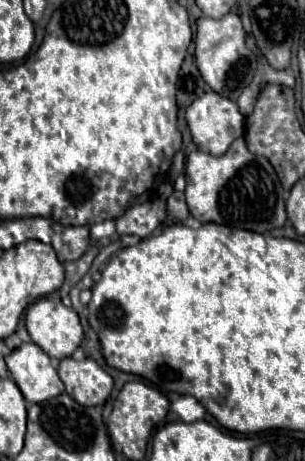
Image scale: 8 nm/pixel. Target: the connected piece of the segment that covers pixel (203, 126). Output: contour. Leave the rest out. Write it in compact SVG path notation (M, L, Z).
M206 92L204 96L196 98L188 108L186 108L186 122L192 132L192 140L196 146L212 156L222 156L230 144L244 134L244 116L240 114L236 102L216 94L216 92Z

